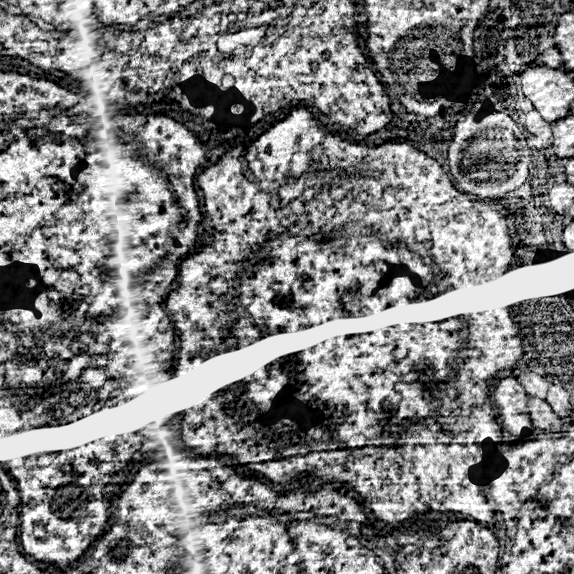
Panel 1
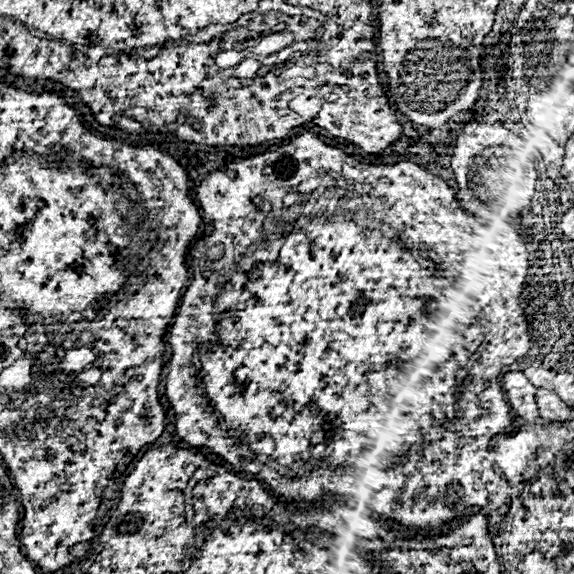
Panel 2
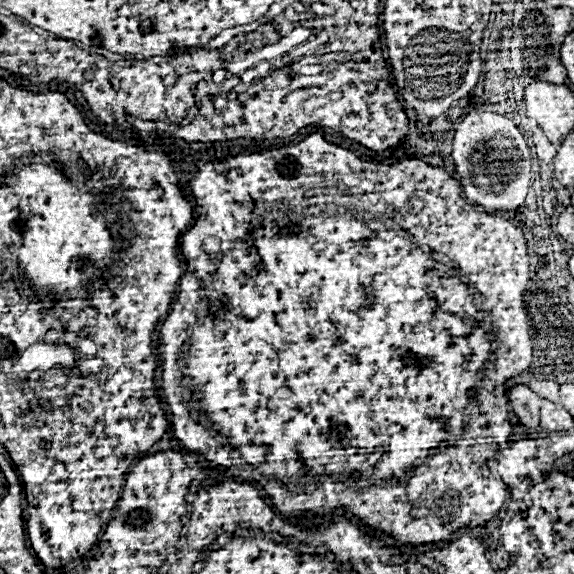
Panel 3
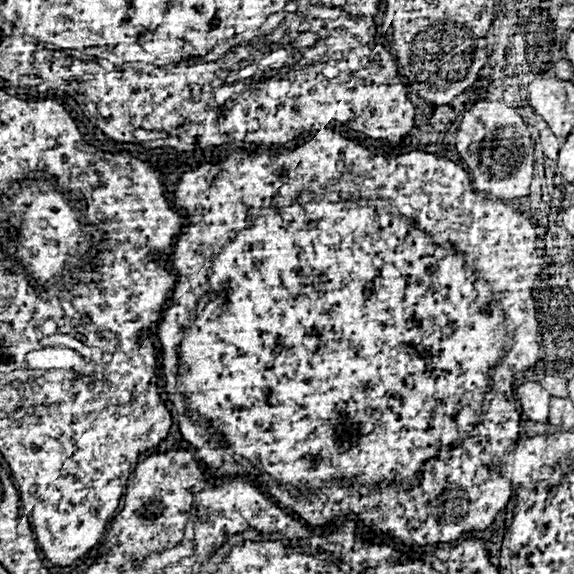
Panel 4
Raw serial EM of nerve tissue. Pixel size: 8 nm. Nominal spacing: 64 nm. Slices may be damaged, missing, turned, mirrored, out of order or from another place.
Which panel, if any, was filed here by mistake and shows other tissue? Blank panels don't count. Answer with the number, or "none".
none

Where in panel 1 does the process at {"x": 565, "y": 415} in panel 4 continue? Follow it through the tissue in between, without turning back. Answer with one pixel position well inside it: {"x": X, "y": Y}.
{"x": 541, "y": 413}

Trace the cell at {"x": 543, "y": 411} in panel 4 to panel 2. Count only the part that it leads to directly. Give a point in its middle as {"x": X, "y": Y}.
{"x": 521, "y": 393}

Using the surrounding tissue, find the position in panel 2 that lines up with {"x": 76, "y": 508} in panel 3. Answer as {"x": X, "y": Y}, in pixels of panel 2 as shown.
{"x": 74, "y": 513}

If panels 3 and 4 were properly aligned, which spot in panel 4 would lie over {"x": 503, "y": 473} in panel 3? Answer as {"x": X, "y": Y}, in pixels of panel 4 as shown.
{"x": 508, "y": 467}

